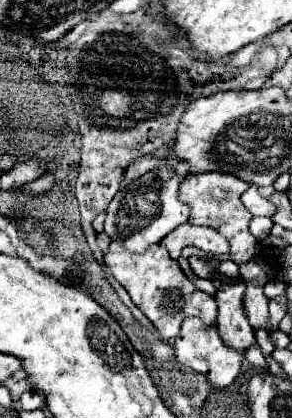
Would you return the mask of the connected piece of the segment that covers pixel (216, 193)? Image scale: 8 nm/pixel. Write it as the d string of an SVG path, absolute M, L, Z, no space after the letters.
M205 171L205 173L187 175L183 181L183 187L181 187L181 199L191 207L189 223L207 225L207 227L217 229L229 241L231 261L235 261L235 263L245 263L257 255L255 253L257 239L249 233L249 221L253 215L239 201L241 193L247 187L249 187L247 181L243 181L235 175L229 175L229 173L221 173L221 171Z

